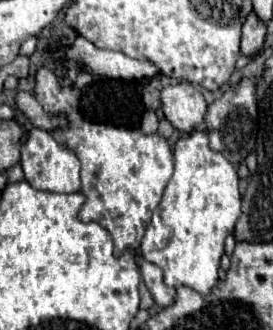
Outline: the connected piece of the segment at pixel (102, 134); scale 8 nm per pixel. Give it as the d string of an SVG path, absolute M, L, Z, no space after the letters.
M46 66L36 72L36 100L42 104L46 112L68 116L68 126L58 128L52 134L56 134L56 138L60 138L60 142L64 142L66 146L72 146L72 150L76 150L76 156L82 162L80 176L82 176L82 194L86 196L86 202L80 208L80 220L98 222L100 226L104 226L114 238L116 256L120 256L126 248L132 248L136 252L142 280L148 286L152 298L162 308L170 306L176 298L176 288L168 288L162 282L162 270L146 262L138 254L138 246L150 222L152 210L160 204L164 186L168 184L174 172L172 152L168 148L168 142L158 134L144 136L140 130L120 130L116 126L88 122L78 112L80 90L76 90L74 86L62 88L56 72Z

